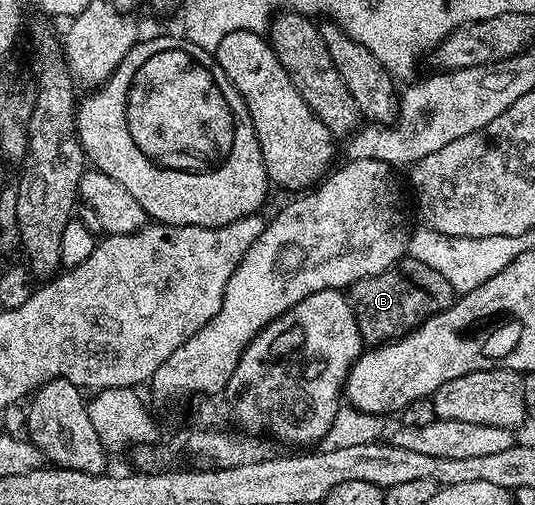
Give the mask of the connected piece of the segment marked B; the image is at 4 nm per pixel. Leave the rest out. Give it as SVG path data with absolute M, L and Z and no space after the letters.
M407 257L402 260L401 265L384 271L382 275L370 275L351 284L349 298L357 321L357 329L363 334L368 344L378 345L390 343L398 336L409 334L414 327L420 327L429 317L449 309L455 304L457 294L453 285L441 273L437 273L437 270L429 268L421 261Z

